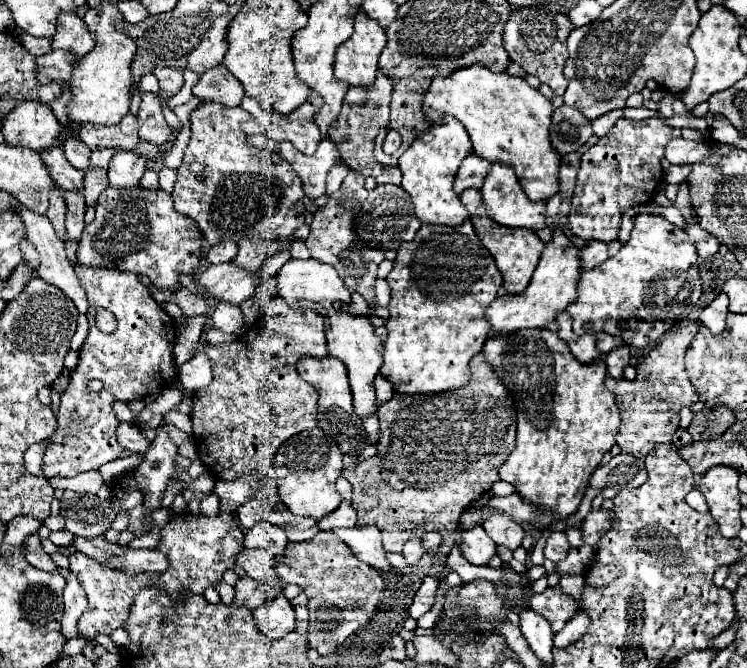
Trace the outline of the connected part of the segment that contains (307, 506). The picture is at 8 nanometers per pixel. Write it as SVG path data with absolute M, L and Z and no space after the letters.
M320 428L306 430L288 438L274 456L274 476L278 480L280 500L292 514L322 520L342 502L342 496L334 488L334 482L340 476L342 468L344 462L338 446Z

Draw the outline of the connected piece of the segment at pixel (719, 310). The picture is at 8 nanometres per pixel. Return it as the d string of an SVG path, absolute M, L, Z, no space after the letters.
M722 292L718 294L700 314L700 322L712 332L712 334L720 334L724 330L724 322L726 322L726 314L728 314L728 296Z

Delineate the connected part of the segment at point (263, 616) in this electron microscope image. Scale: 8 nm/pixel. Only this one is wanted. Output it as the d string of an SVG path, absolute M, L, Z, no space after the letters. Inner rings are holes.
M284 594L268 598L258 608L254 608L254 620L260 632L268 638L284 638L294 630L294 610Z

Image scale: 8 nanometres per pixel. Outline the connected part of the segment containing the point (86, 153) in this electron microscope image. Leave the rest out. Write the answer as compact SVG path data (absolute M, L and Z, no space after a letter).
M68 138L64 142L64 156L66 160L78 168L78 170L88 170L88 160L90 160L90 148L80 140L80 138Z

